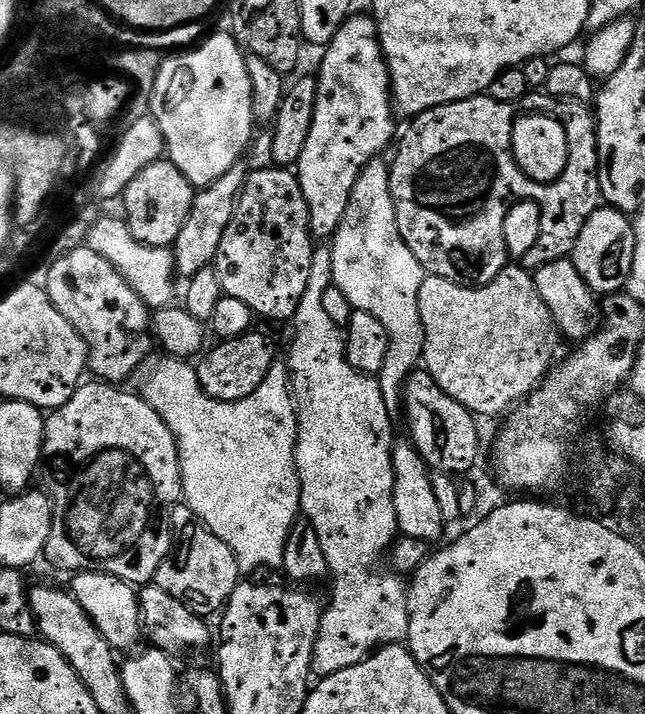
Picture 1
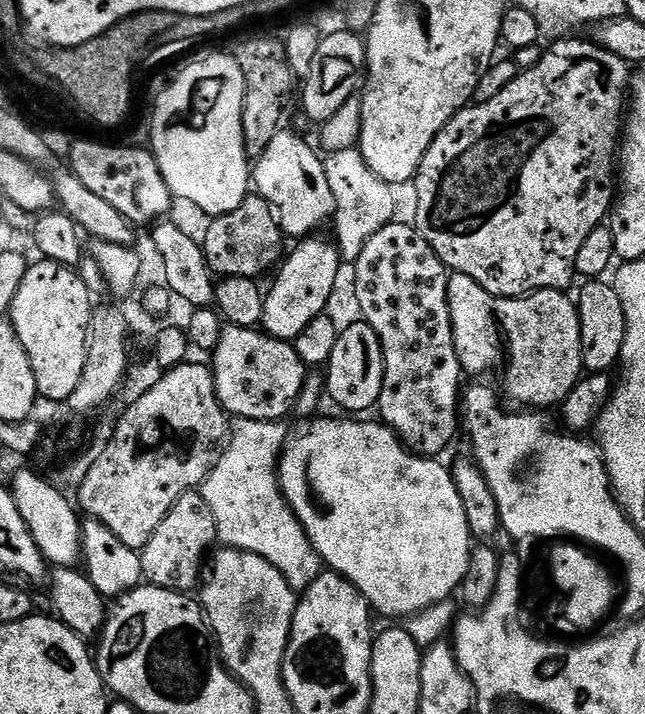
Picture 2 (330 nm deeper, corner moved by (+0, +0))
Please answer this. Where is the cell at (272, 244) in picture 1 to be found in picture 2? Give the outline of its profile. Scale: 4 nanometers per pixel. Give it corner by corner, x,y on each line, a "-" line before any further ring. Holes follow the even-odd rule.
259,194
248,195
238,210
230,210
209,219
207,223
208,229
202,235
202,247
208,267
217,277
237,276
256,280
263,272
271,273
285,255
286,237
280,231
280,221
272,207

